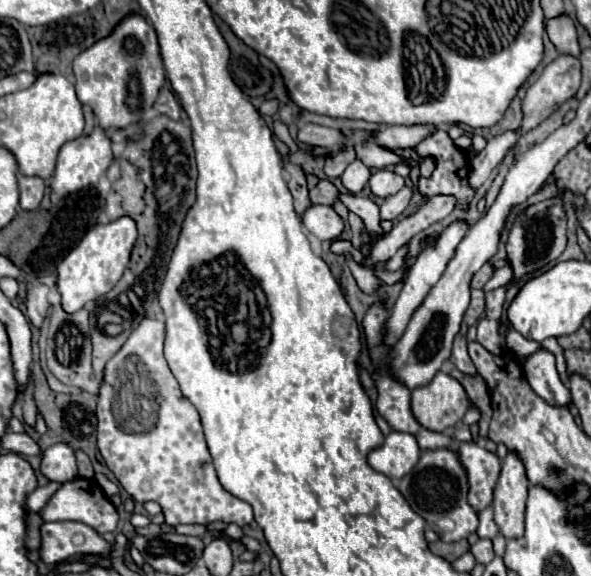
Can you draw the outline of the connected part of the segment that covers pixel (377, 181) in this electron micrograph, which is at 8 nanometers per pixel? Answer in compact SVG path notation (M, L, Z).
M383 168L383 170L377 170L373 176L371 176L371 180L369 180L369 186L371 186L371 190L373 190L373 194L375 196L393 196L393 194L397 194L403 186L405 186L405 178L403 176L399 176L399 174L395 174L393 170L389 170L389 168Z

